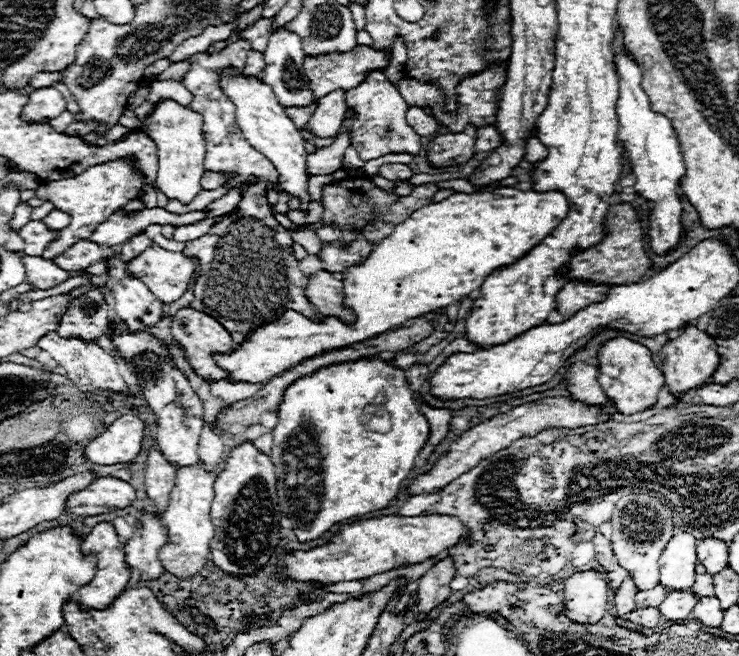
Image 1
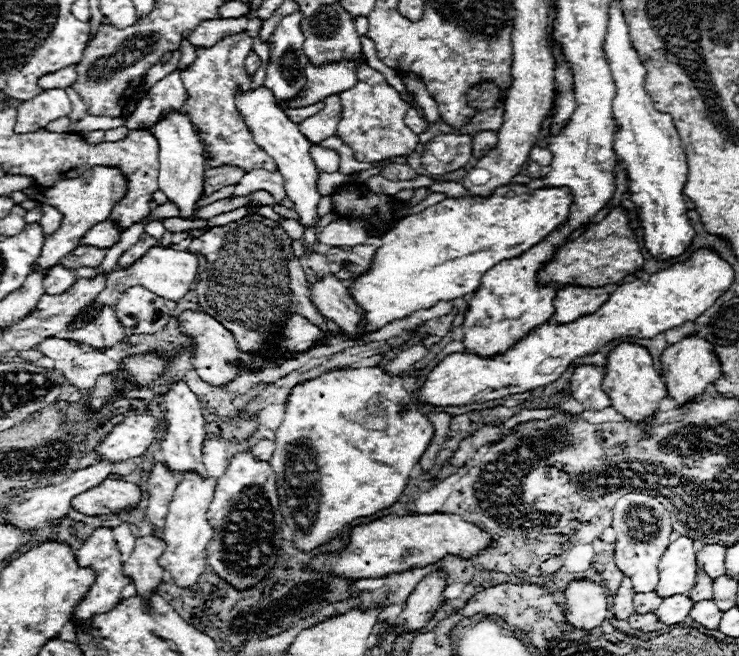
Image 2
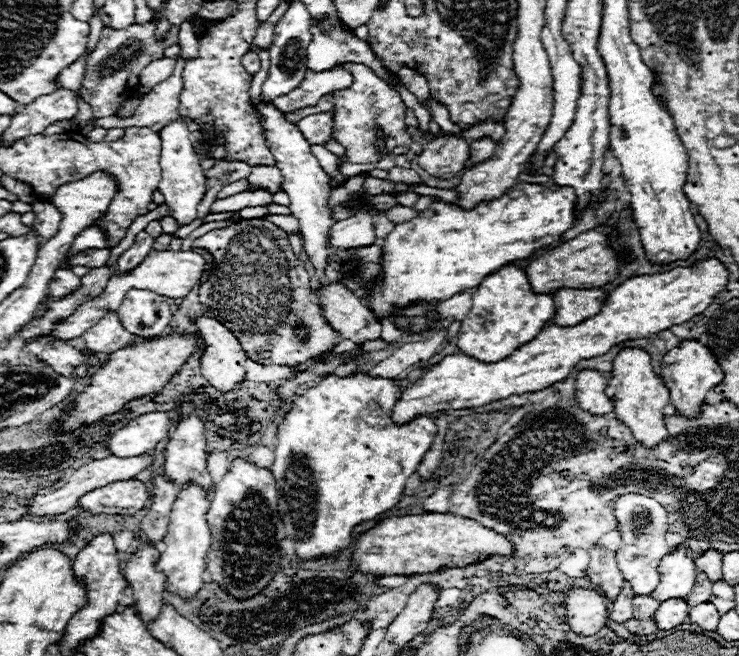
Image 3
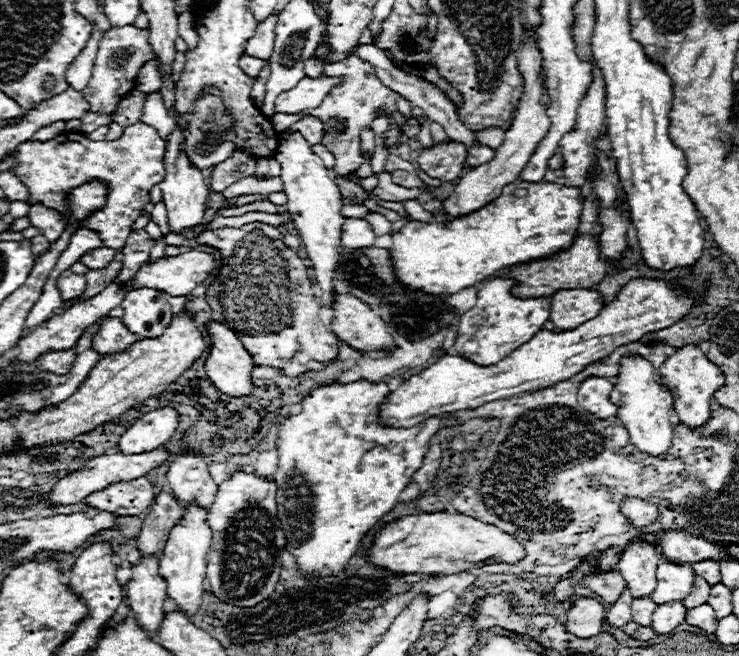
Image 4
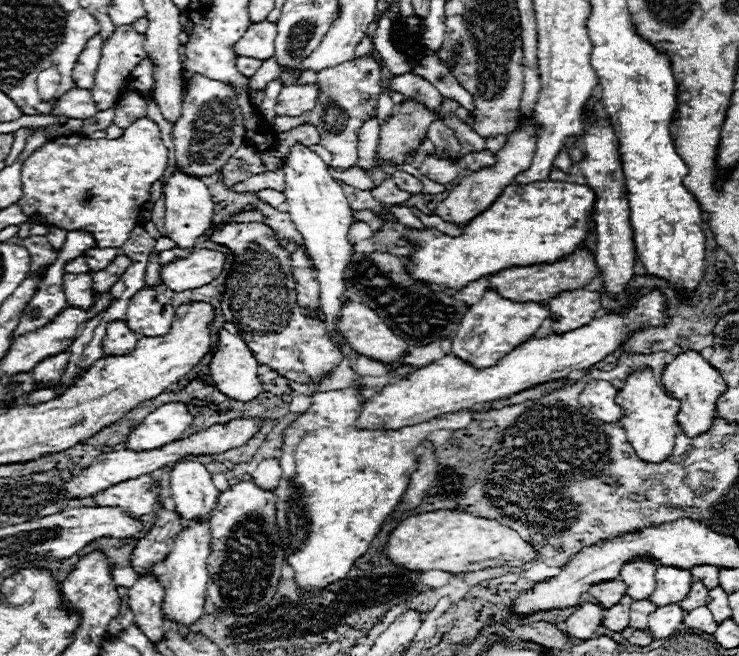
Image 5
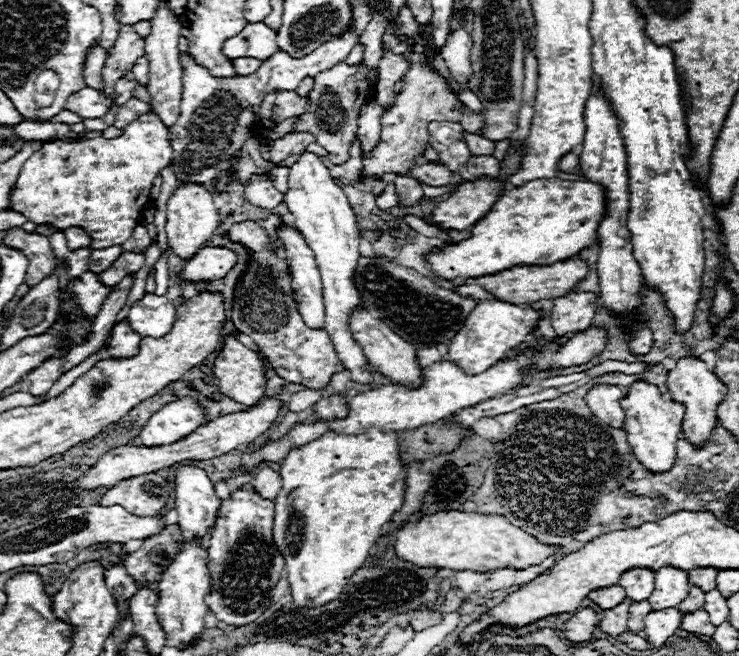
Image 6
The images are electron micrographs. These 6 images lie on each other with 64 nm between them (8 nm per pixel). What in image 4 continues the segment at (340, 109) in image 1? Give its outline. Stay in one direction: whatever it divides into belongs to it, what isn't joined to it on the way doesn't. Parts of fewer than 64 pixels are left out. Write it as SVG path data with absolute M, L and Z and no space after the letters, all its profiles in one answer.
M306 116L304 120L296 122L288 132L302 132L302 136L306 138L308 144L320 144L322 142L322 134L324 134L324 124L314 118L314 116Z

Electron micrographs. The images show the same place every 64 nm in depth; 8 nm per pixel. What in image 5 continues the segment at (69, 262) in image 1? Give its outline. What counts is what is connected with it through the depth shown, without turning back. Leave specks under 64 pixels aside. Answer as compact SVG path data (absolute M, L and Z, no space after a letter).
M90 248L90 252L86 252L86 262L90 272L98 272L102 268L110 266L110 260L114 260L122 250L118 248Z

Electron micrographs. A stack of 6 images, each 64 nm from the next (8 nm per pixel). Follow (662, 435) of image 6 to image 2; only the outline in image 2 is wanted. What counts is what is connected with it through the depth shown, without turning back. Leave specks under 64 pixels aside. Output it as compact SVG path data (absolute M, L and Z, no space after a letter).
M628 342L618 344L610 352L608 366L604 368L602 388L610 396L612 408L632 424L646 424L650 418L654 418L660 400L668 396L664 378L656 372L650 352L638 344L628 344Z

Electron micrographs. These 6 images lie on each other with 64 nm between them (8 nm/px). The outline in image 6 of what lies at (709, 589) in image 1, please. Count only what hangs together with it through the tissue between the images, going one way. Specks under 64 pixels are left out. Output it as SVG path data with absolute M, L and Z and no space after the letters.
M692 586L690 592L688 592L688 596L686 596L686 600L682 600L682 604L678 604L678 610L682 614L690 614L690 612L700 610L702 606L704 606L704 592L700 588Z

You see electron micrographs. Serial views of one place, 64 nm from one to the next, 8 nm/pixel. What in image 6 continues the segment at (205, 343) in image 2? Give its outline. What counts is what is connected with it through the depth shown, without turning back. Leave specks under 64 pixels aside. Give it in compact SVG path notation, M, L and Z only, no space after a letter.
M232 336L226 338L222 352L214 362L220 392L244 406L256 406L266 392L262 368L264 362L258 354Z

